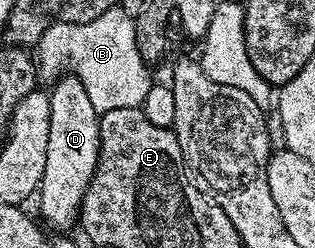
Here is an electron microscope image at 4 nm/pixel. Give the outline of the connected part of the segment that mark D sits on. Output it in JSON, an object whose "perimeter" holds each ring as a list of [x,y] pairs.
{"perimeter":[[[65,74],[50,88],[51,132],[46,154],[46,170],[38,189],[38,201],[44,216],[60,228],[78,220],[84,196],[100,161],[100,116],[86,95],[86,86],[77,76]]]}

